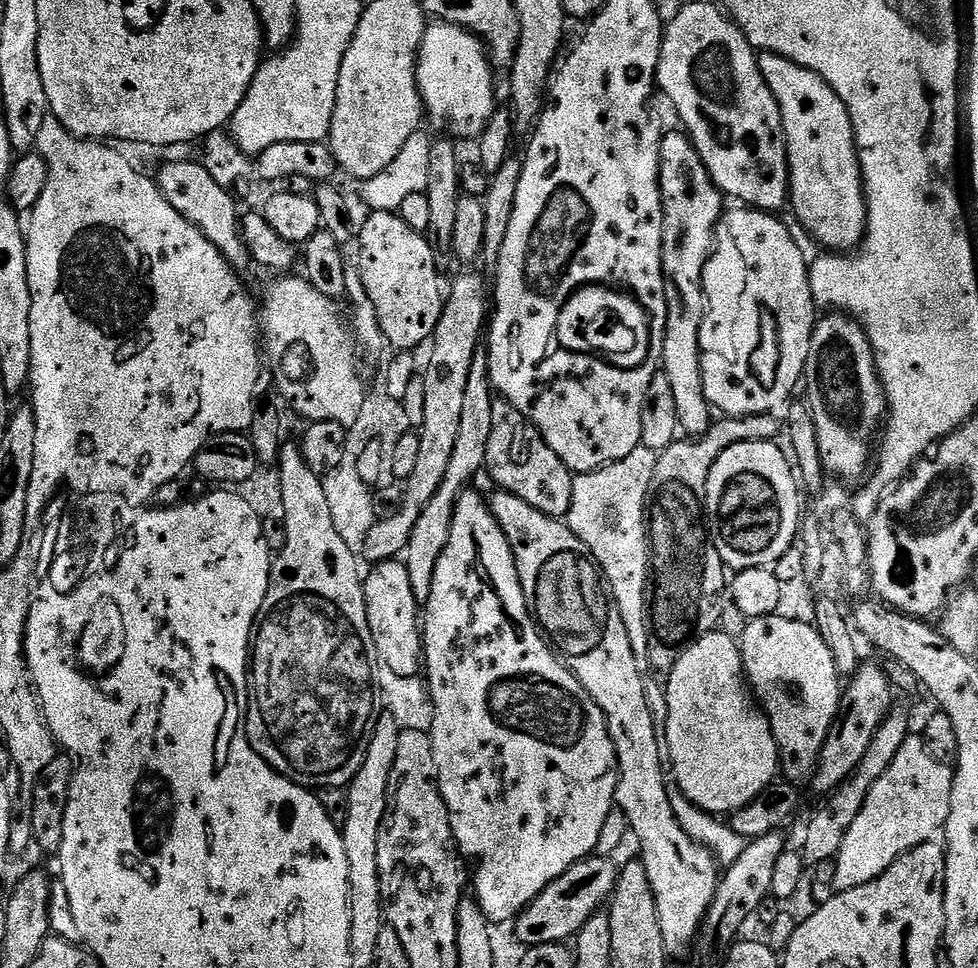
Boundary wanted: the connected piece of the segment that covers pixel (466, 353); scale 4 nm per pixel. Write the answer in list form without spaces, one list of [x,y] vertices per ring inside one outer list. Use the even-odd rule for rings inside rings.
[[[460,276],[452,284],[452,289],[447,289],[446,299],[442,304],[440,321],[430,341],[432,357],[428,360],[428,369],[422,372],[426,386],[426,418],[424,424],[418,429],[420,445],[418,446],[418,463],[410,473],[410,478],[403,485],[404,501],[400,509],[393,516],[377,519],[376,525],[366,534],[362,556],[371,562],[382,560],[395,560],[403,553],[410,542],[410,534],[414,530],[414,522],[418,522],[418,514],[426,510],[426,502],[438,494],[438,486],[442,486],[442,478],[446,475],[446,465],[450,463],[450,454],[454,451],[454,442],[458,439],[458,421],[462,418],[462,401],[466,398],[466,382],[470,378],[470,366],[478,355],[479,346],[482,344],[482,333],[486,328],[486,317],[490,312],[490,304],[484,301],[484,280],[480,276]]]

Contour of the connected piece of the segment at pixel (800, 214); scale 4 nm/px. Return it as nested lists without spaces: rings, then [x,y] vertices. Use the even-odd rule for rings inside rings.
[[[760,52],[758,63],[762,78],[778,102],[784,123],[790,208],[818,243],[836,254],[851,253],[860,247],[865,236],[867,206],[848,107],[817,72],[803,68],[779,52]]]

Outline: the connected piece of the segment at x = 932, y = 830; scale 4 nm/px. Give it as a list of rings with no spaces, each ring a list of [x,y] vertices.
[[[909,734],[906,742],[902,742],[902,750],[894,754],[894,762],[874,782],[870,794],[866,794],[866,802],[862,810],[858,810],[858,818],[846,830],[846,838],[842,838],[842,846],[836,855],[836,873],[832,879],[831,887],[836,892],[845,892],[868,884],[878,878],[902,854],[914,850],[918,846],[935,841],[941,835],[945,821],[948,820],[949,796],[952,793],[953,773],[948,764],[940,764],[930,754],[924,745],[924,737],[920,734]]]

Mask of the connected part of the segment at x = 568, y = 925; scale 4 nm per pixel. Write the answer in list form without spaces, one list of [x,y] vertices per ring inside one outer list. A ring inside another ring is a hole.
[[[593,855],[587,860],[580,860],[566,874],[562,874],[534,902],[525,906],[516,917],[514,927],[516,936],[528,948],[537,948],[543,944],[558,944],[571,941],[586,926],[586,922],[596,912],[609,903],[616,890],[618,864],[615,859]]]

